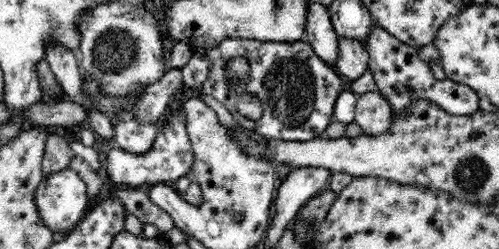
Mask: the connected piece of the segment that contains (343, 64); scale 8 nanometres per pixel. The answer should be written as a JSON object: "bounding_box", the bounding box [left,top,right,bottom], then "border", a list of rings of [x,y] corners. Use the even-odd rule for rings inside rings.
{"bounding_box":[335,38,369,84],"border":[[[341,38],[339,44],[339,60],[335,64],[335,70],[341,78],[345,78],[349,84],[355,84],[359,78],[363,78],[369,72],[369,50],[361,46],[359,42],[351,42],[349,38]]]}

